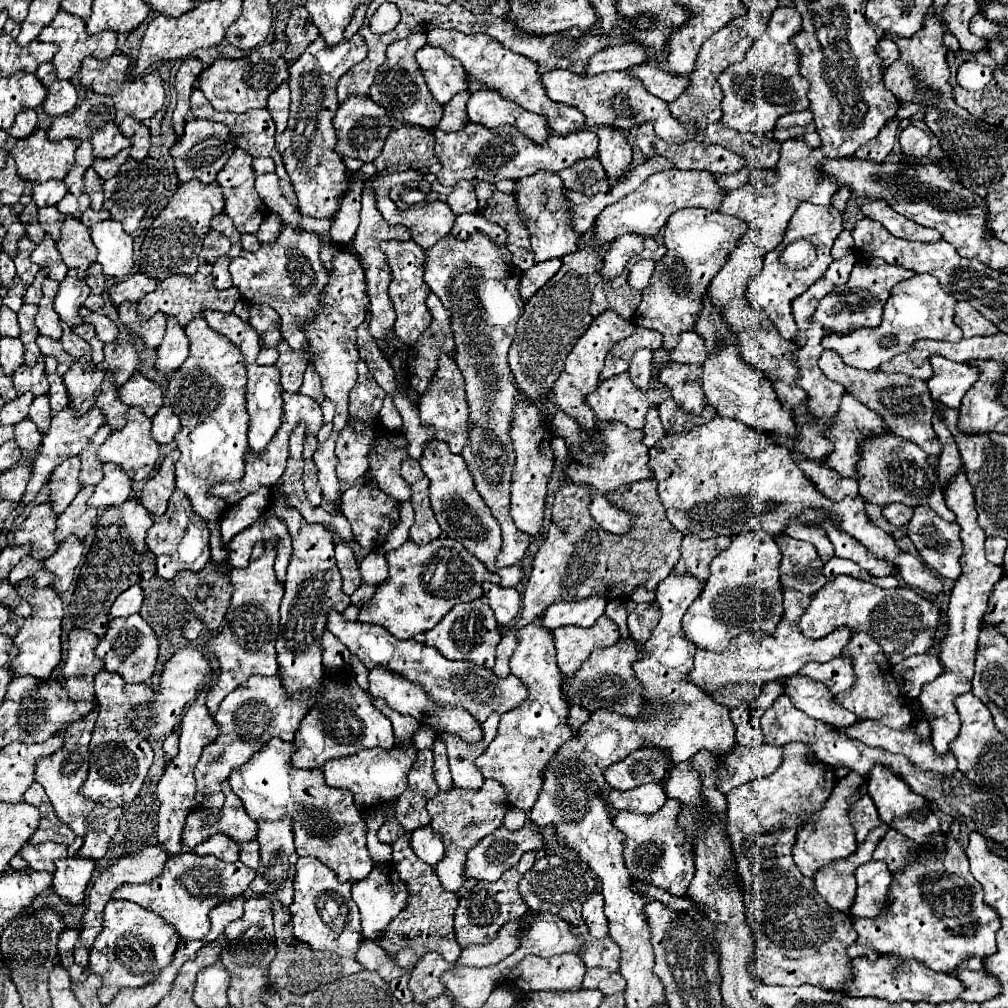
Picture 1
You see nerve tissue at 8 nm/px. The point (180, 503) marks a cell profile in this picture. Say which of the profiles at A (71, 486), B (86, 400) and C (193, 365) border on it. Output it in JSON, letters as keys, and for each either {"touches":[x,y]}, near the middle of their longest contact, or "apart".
{"A":"apart","B":"apart","C":{"touches":[200,517]}}

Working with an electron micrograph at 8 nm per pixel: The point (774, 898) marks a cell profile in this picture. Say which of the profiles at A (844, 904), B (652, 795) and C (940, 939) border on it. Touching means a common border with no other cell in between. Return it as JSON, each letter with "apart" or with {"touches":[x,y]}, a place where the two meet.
{"A":{"touches":[825,899]},"B":"apart","C":{"touches":[855,929]}}

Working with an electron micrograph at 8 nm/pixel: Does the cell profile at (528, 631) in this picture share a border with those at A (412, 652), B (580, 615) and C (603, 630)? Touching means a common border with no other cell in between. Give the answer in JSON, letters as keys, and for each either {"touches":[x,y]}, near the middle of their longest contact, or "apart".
{"A":{"touches":[526,696]},"B":{"touches":[544,625]},"C":{"touches":[555,656]}}

